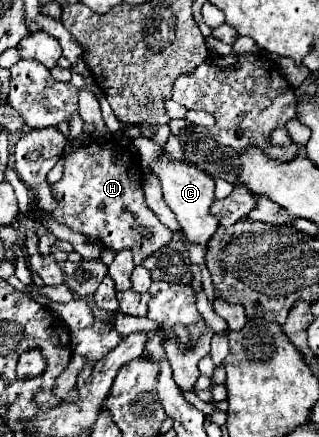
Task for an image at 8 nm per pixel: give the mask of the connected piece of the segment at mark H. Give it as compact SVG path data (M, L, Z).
M91 138L83 149L71 153L65 161L61 181L53 183L53 195L59 207L53 217L69 229L103 243L107 249L133 251L133 263L141 265L149 255L167 245L173 233L149 211L143 192L143 171L133 153L113 141Z

